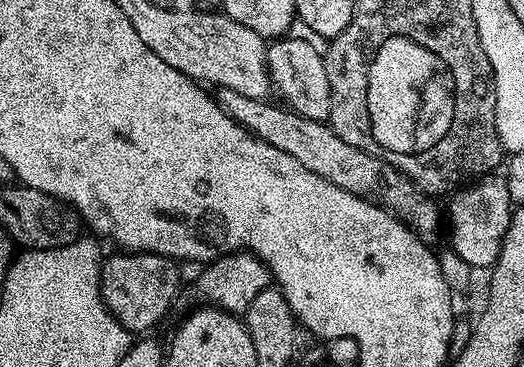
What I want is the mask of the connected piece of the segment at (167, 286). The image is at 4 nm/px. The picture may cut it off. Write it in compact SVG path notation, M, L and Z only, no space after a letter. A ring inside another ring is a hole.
M151 252L107 255L102 262L102 301L106 308L132 334L146 334L166 316L178 296L178 268L175 261Z

